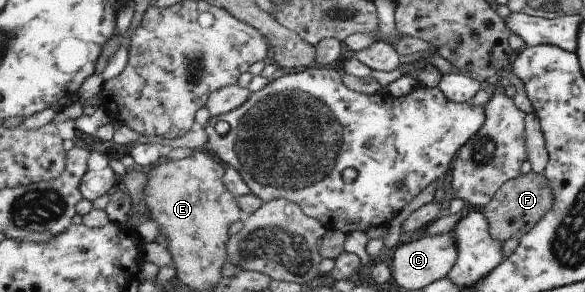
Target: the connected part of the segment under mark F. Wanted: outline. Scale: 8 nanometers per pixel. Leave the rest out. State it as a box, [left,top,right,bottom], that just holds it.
[482,171,555,241]

